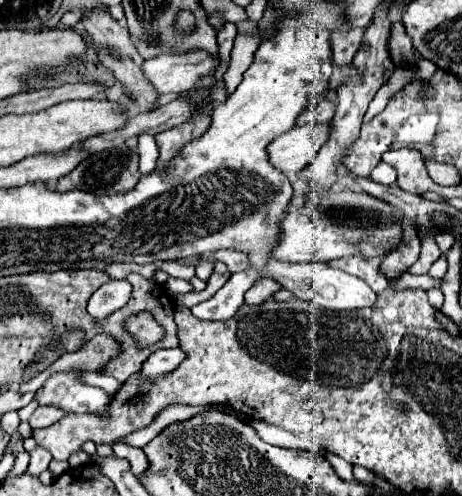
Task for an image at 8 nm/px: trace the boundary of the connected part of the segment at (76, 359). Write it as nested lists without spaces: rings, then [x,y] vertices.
[[[95,335],[87,345],[72,353],[62,355],[49,369],[37,375],[35,379],[21,383],[19,391],[31,391],[35,393],[45,379],[48,379],[55,372],[70,371],[77,369],[79,371],[101,371],[105,363],[109,363],[115,355],[119,355],[119,343],[111,339],[111,335]]]

